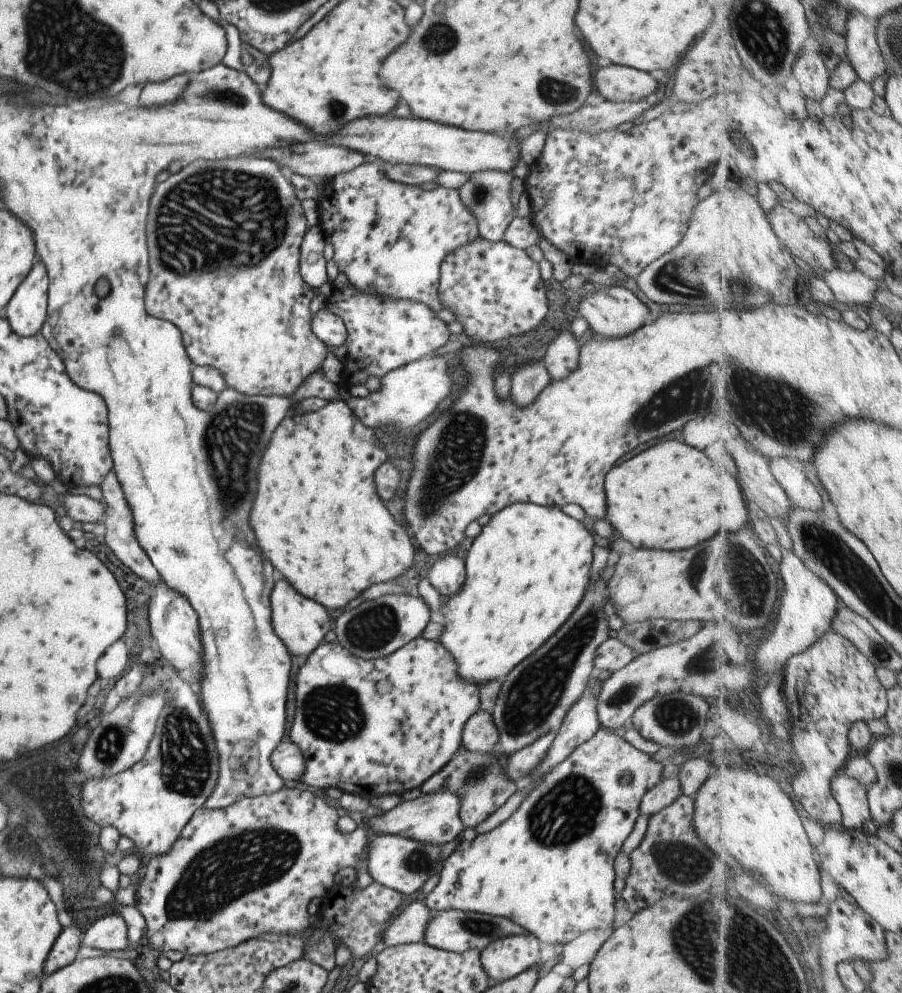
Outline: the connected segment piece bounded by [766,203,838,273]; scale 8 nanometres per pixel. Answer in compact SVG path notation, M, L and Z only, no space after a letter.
M780 203L775 205L772 211L768 211L766 216L779 237L788 241L794 255L804 260L814 270L825 273L838 267L832 256L831 247L812 232L806 220L792 214Z

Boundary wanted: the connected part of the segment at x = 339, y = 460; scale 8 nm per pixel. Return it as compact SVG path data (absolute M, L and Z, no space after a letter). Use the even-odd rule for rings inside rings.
M333 400L326 406L312 412L306 412L306 414L300 414L300 412L288 414L278 424L278 428L274 430L274 434L270 438L270 444L268 444L268 448L262 454L260 468L256 472L256 486L258 486L256 494L258 496L254 498L254 504L252 504L252 510L250 510L250 526L252 526L252 532L256 536L256 544L258 544L260 552L264 554L264 558L268 558L272 562L272 566L286 578L286 582L298 594L320 603L326 610L336 610L336 608L346 606L352 598L356 598L368 586L378 584L378 582L386 582L386 580L392 580L392 578L398 578L414 564L415 550L410 538L408 538L408 534L404 532L404 527L400 522L396 522L394 516L386 510L381 498L378 498L379 494L377 493L377 486L374 480L374 472L378 470L381 462L386 461L388 457L385 448L380 448L380 444L383 442L379 442L380 437L377 437L376 431L376 429L366 426L350 410L347 402L341 400Z

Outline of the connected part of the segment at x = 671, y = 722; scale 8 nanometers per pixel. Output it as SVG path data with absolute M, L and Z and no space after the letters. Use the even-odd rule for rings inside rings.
M672 692L666 696L654 696L634 712L629 724L638 730L642 738L669 749L698 745L709 719L708 712L713 711L714 705L692 693Z

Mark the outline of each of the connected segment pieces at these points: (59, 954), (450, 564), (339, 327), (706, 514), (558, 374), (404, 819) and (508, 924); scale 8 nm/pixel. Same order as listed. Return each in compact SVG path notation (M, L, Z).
M73 916L71 923L62 927L58 940L54 942L52 950L48 953L48 958L46 958L43 968L44 977L54 974L56 970L60 970L60 968L64 968L64 966L74 962L76 952L78 952L82 944L82 937L83 932L76 925L75 916Z
M456 554L442 555L430 568L428 580L440 596L456 594L466 580L465 559Z
M328 308L321 309L311 317L311 326L314 336L327 347L339 347L346 342L346 324Z
M666 440L613 466L605 478L607 521L622 534L624 540L632 542L634 546L662 550L686 550L720 532L742 532L752 520L752 510L748 510L736 476L728 468L716 468L710 457L710 451L700 451L684 442Z
M570 332L560 334L554 344L550 344L544 357L550 380L562 380L574 370L579 360L580 344L580 339Z
M440 792L440 794L424 794L414 800L404 800L400 804L396 805L392 810L384 812L382 815L376 815L366 820L366 828L368 826L372 829L371 832L381 832L385 835L392 836L404 836L404 838L410 838L410 840L416 840L416 842L425 842L432 844L432 846L438 846L452 842L458 835L464 830L464 825L458 818L458 812L460 812L460 798L454 794L454 792Z
M462 910L432 911L432 914L434 914L434 918L430 920L430 924L426 928L424 944L447 951L460 953L470 950L470 948L482 951L484 946L488 946L492 940L502 938L502 936L518 936L518 934L526 936L529 934L520 924L502 917Z

